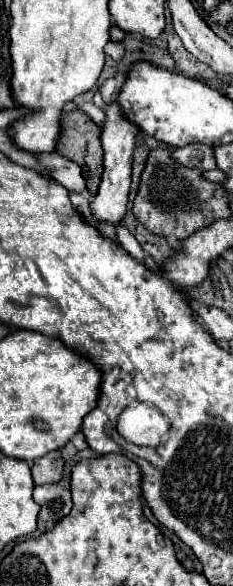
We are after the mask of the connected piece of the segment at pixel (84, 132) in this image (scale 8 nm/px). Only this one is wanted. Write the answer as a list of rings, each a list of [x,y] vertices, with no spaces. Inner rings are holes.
[[[71,110],[61,118],[57,152],[83,168],[89,196],[95,196],[103,172],[103,148],[99,134],[101,128],[81,110]]]

